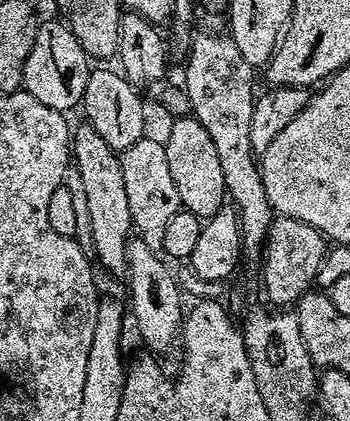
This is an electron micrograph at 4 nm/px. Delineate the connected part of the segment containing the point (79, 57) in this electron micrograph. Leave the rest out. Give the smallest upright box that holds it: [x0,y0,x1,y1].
[23,19,90,113]

